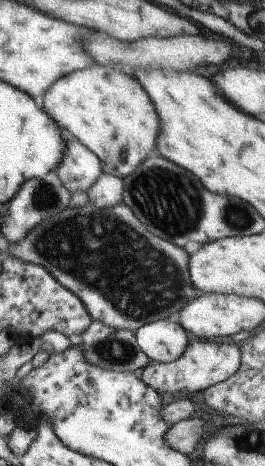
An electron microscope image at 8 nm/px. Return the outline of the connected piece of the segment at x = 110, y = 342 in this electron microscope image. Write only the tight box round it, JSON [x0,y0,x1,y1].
[78,320,150,373]

